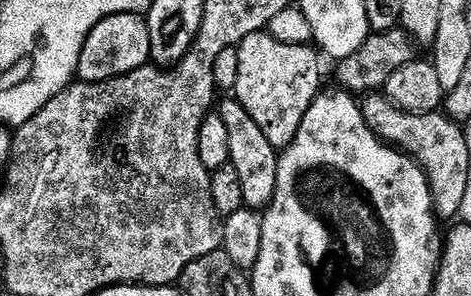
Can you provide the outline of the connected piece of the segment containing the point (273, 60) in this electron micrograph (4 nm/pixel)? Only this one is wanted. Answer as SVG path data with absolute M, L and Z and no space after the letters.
M268 31L251 33L237 46L239 53L239 70L235 73L235 92L233 97L239 101L241 107L253 117L257 126L265 133L266 139L278 151L288 149L301 127L301 119L305 119L305 111L320 96L319 89L319 57L318 48L306 45L290 45L279 42Z

